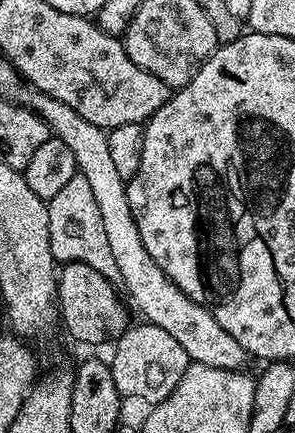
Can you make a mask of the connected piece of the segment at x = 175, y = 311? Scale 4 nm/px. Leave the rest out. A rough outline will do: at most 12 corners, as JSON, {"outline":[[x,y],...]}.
{"outline":[[87,175],[128,300],[190,362],[236,348],[145,249],[127,181]]}

